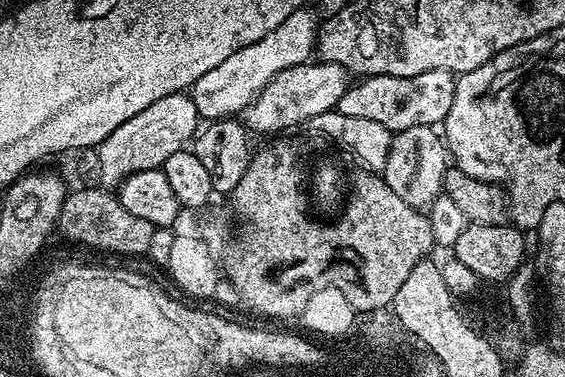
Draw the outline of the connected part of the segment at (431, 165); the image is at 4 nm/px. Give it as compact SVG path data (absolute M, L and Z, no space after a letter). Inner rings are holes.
M419 125L393 134L380 175L387 186L408 206L426 209L443 192L447 168L447 146L441 134L431 125Z

